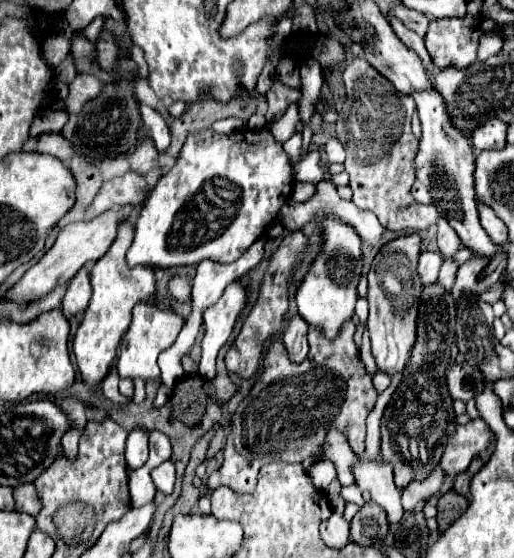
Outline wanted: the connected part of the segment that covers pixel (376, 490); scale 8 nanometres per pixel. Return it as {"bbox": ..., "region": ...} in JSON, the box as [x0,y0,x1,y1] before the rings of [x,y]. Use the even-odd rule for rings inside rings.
{"bbox":[353,459,403,527],"region":[[[377,459],[375,463],[357,463],[353,467],[355,483],[363,491],[371,493],[371,501],[385,509],[389,523],[395,527],[403,519],[401,491],[393,485],[393,471],[389,463]]]}

